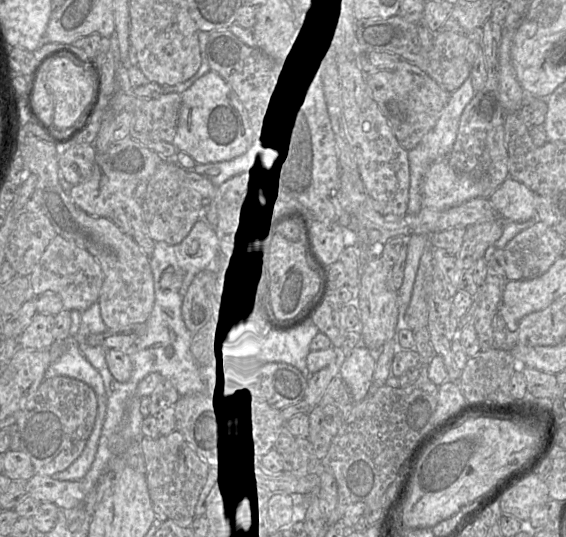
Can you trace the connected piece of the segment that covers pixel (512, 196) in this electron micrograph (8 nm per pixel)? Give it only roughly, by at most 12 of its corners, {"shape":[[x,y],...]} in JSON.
{"shape":[[508,177],[488,200],[505,220],[535,219],[536,195]]}

